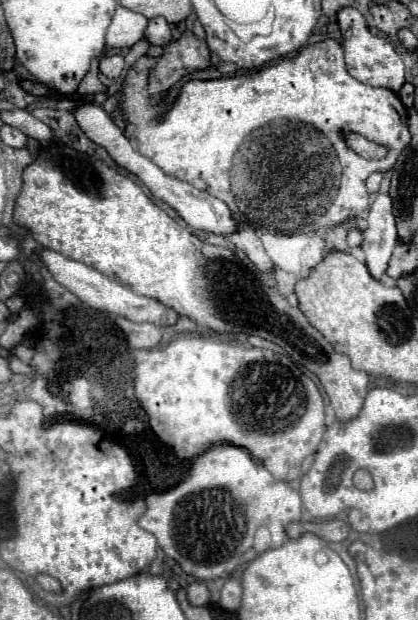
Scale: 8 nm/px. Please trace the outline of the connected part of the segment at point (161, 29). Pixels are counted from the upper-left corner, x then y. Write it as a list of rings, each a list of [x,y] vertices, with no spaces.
[[[163,17],[151,19],[149,25],[147,25],[147,31],[145,31],[145,37],[147,37],[153,45],[165,47],[165,45],[171,41],[171,29],[169,29],[169,23],[167,23]]]

